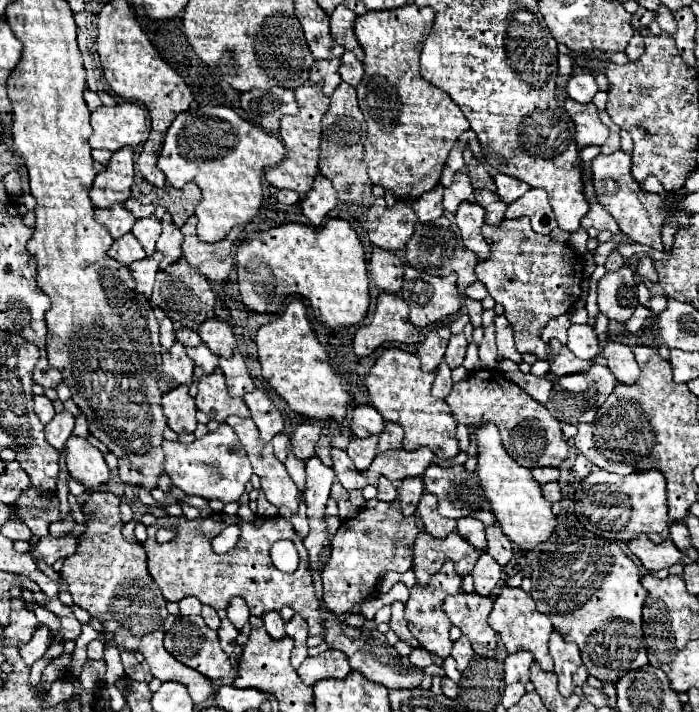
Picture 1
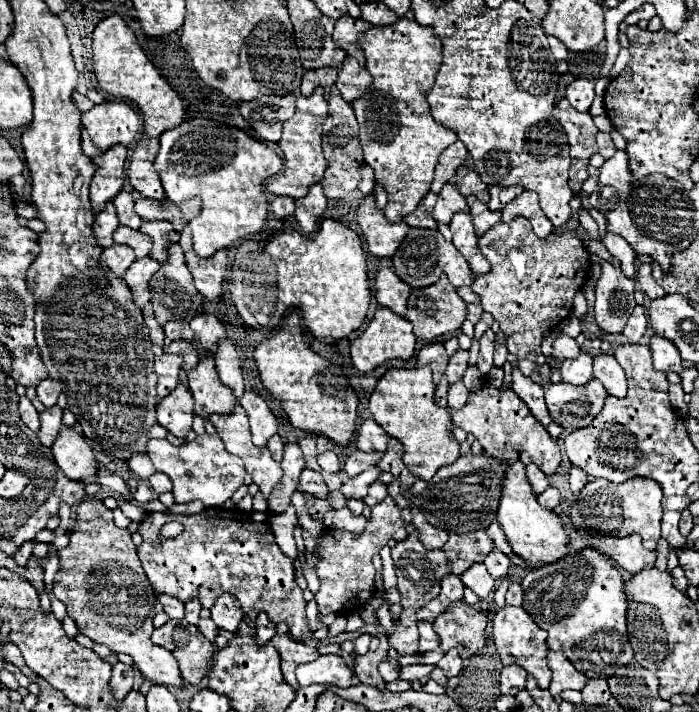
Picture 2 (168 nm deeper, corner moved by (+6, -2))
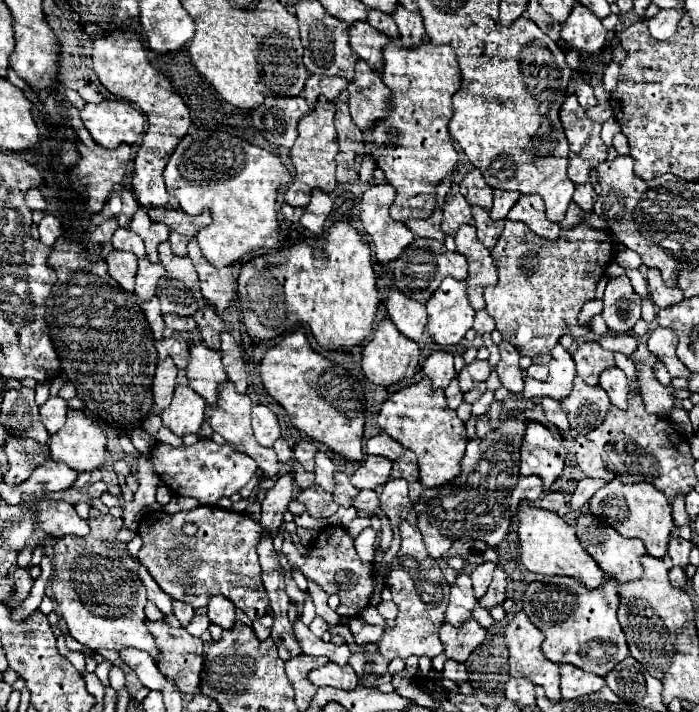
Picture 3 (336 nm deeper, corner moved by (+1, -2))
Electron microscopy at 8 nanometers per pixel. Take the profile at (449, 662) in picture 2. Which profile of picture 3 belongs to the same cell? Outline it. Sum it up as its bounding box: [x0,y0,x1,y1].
[442,660,468,684]

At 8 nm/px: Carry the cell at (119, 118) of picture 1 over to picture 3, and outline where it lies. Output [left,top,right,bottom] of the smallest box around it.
[80,100,144,148]

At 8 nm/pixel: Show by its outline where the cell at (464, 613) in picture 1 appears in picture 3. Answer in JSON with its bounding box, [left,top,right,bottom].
[440,618,486,662]

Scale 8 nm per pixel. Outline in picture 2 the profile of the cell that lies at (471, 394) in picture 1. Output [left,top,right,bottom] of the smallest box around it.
[447,382,561,476]

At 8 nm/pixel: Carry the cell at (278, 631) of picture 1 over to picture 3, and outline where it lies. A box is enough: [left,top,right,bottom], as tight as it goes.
[252,614,272,640]

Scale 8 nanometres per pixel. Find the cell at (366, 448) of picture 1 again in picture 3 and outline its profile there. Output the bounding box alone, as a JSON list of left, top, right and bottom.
[352,456,392,490]

